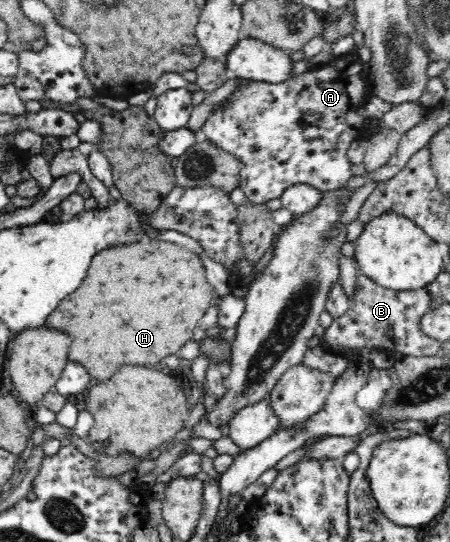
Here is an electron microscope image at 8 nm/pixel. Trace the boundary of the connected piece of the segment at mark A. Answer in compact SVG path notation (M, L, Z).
M356 52L350 54L341 54L335 57L328 64L318 67L313 71L309 71L300 75L295 75L292 79L288 79L284 83L264 83L249 80L238 80L236 83L240 83L237 88L235 95L231 96L224 103L223 108L216 108L211 111L210 115L204 121L200 129L201 138L205 138L212 143L215 143L218 147L224 151L231 153L236 156L241 163L241 181L239 182L239 188L245 193L245 201L250 203L263 204L271 199L276 199L279 195L287 189L288 186L294 186L298 184L306 184L322 192L326 190L333 190L335 187L343 186L347 179L351 177L350 166L352 163L346 156L346 151L350 147L350 143L356 137L357 131L364 131L364 123L366 118L361 114L361 106L367 103L367 100L372 95L370 87L370 75L369 75L369 64L364 64L360 61L359 55Z

